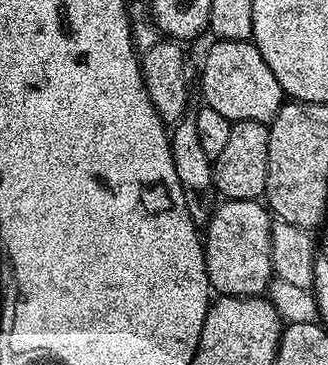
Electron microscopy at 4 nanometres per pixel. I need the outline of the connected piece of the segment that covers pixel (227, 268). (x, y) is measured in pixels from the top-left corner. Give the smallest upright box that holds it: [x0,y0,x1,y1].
[203,200,275,298]

